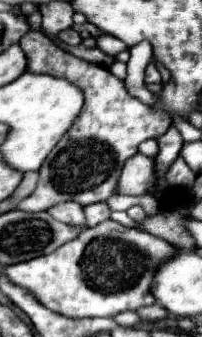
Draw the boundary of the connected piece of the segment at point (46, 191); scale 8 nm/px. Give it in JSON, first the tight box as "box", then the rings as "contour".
{"box":[18,30,172,212],"contour":[[[30,30],[20,40],[20,46],[26,52],[30,72],[54,74],[58,78],[74,82],[82,88],[86,102],[82,114],[78,116],[78,122],[74,122],[74,126],[66,132],[66,136],[42,164],[40,180],[34,194],[24,198],[18,204],[18,210],[44,212],[68,200],[74,200],[82,206],[108,200],[114,194],[114,186],[124,162],[138,152],[140,142],[164,134],[166,128],[172,124],[170,116],[162,114],[160,110],[152,110],[150,106],[138,102],[138,98],[130,96],[124,88],[124,82],[118,80],[108,68],[84,62],[60,50],[42,32]]]}

